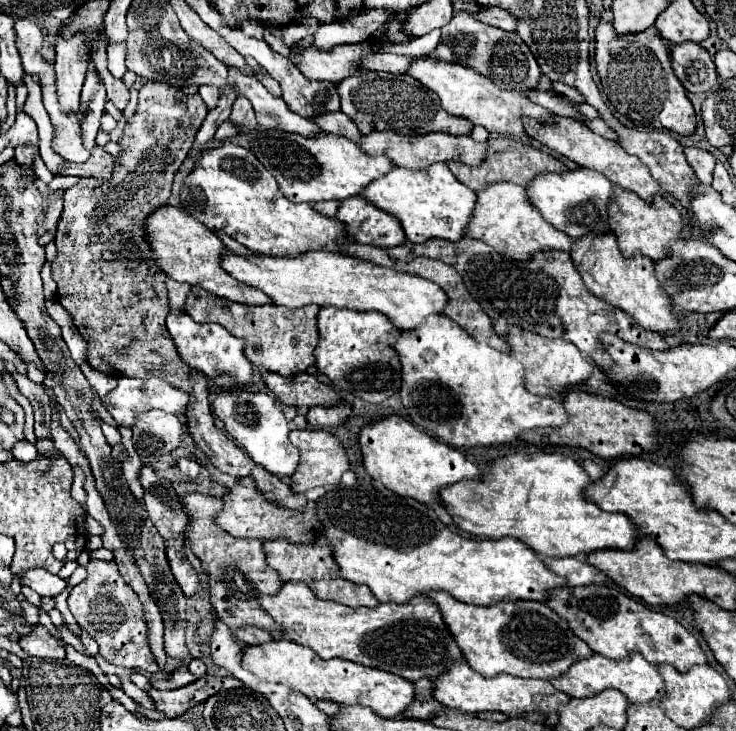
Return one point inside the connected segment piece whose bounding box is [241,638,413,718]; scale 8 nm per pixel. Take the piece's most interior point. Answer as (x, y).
(282, 661)

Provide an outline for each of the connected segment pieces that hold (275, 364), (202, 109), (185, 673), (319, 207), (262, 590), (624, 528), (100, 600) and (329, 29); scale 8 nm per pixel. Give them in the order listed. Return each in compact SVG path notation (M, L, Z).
M193 286L187 294L185 312L195 322L219 322L225 326L233 336L245 340L245 356L251 364L265 366L269 372L281 374L285 378L305 372L309 366L315 364L313 350L319 342L317 332L317 306L303 306L303 308L285 308L285 306L249 306L237 304L227 298L217 298L207 290Z
M147 82L139 90L139 104L137 112L131 120L127 120L127 126L123 130L123 136L119 140L121 154L115 156L115 168L109 180L103 178L83 178L79 184L65 190L65 208L57 224L55 244L57 244L57 256L51 264L53 280L57 282L57 298L61 306L71 314L73 324L81 332L81 336L87 340L87 362L111 376L129 376L129 378L153 378L159 376L167 380L171 386L189 392L189 412L187 412L187 424L191 426L191 436L195 444L205 452L205 456L211 460L211 464L235 478L251 476L257 484L257 490L265 494L267 500L277 502L283 508L289 510L305 510L307 498L305 494L295 494L289 490L285 482L281 482L275 474L269 474L263 466L257 466L249 454L245 454L227 434L215 428L211 406L209 406L209 386L205 374L199 374L191 366L187 366L181 356L177 354L177 348L167 332L165 316L169 314L169 302L167 302L167 288L165 288L165 272L153 262L151 248L147 240L143 238L143 222L151 212L167 204L167 198L171 194L173 176L187 158L187 152L191 150L191 144L195 140L195 134L201 126L201 122L207 116L207 106L201 100L199 94L185 96L179 88L171 84L159 84L159 82Z
M175 668L171 678L159 678L159 676L151 676L149 682L153 688L161 688L161 690L169 690L169 688L183 688L191 682L195 682L197 678L187 670L187 668Z
M315 202L313 208L321 214L325 214L327 218L335 218L335 212L339 208L339 202Z
M187 494L183 498L183 508L189 518L189 524L185 528L185 540L205 568L209 584L209 600L217 610L217 614L221 616L221 620L231 628L233 634L235 628L249 624L261 626L265 630L281 630L279 624L273 622L257 602L257 596L275 594L283 584L283 580L275 574L275 570L269 570L269 566L265 564L265 552L261 542L251 538L235 538L223 532L213 522L215 512L223 508L221 500L215 496Z
M515 452L515 454L495 458L483 474L485 474L485 478L481 478L481 482L455 482L453 486L447 486L445 490L441 490L441 502L445 506L445 512L453 518L453 522L463 532L469 532L475 536L485 536L491 540L511 536L511 538L525 542L537 554L549 556L549 558L587 556L587 554L591 554L595 550L603 550L603 548L631 550L635 546L637 528L625 514L605 512L599 506L595 506L593 502L587 502L583 498L585 486L591 484L591 478L569 456L563 456L557 452L553 452L553 454Z
M89 560L87 578L71 590L67 602L77 624L95 638L95 642L99 644L99 654L107 662L123 668L139 668L147 674L157 672L157 662L147 644L147 624L143 620L143 606L137 594L133 594L133 590L129 590L127 582L121 578L113 560Z
M371 10L365 16L353 16L353 22L331 22L323 24L317 34L313 46L319 50L331 50L339 44L357 44L367 42L371 34L375 34L381 24L385 24L393 16L391 10Z

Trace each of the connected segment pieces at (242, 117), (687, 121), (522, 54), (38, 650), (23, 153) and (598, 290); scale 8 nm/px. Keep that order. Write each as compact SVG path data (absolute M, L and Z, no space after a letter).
M237 96L235 104L233 104L233 112L231 112L229 120L233 124L237 124L241 132L249 132L249 130L257 128L253 106L251 106L251 102L247 98L241 98L241 96Z
M599 20L595 30L595 64L609 102L617 112L627 116L635 126L649 130L671 130L681 136L695 132L697 118L687 98L685 88L677 80L671 68L671 44L651 26L639 34L627 34L619 38L611 22Z
M455 12L453 20L447 26L443 26L441 32L443 32L441 42L433 52L435 58L471 66L473 70L487 74L487 78L491 78L501 88L509 88L509 90L517 90L517 92L533 90L533 86L537 84L537 80L541 76L535 56L531 54L527 44L517 34L487 26L487 24L475 20L473 14L469 14L469 12Z
M35 624L33 634L29 634L29 638L21 638L19 646L29 656L35 656L35 658L55 658L55 660L65 658L65 648L41 624Z
M23 144L23 146L17 146L15 148L15 156L13 160L15 162L21 162L21 166L29 166L29 170L35 170L35 156L37 156L39 148L33 146L33 144Z
M611 232L605 234L605 238L589 238L589 234L585 238L577 238L573 242L571 258L585 286L589 286L593 294L631 314L637 320L637 324L651 332L677 332L677 318L681 316L671 310L669 296L659 288L651 258L641 258L641 254L635 254L633 258L623 258L623 254L617 248L617 240Z

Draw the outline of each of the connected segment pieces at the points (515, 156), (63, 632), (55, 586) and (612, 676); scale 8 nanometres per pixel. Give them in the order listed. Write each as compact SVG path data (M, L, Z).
M497 136L497 138L489 138L489 150L485 154L485 162L481 162L481 166L465 166L461 162L447 162L449 170L455 174L455 178L459 178L459 182L463 182L465 186L469 186L471 190L479 192L481 188L485 188L487 184L495 184L495 182L513 182L519 186L527 186L537 174L543 172L565 172L567 168L553 158L547 152L541 152L517 138L505 138L505 136Z
M57 628L57 634L59 634L59 638L65 642L65 644L69 644L69 646L73 646L75 650L79 650L79 652L83 652L85 654L85 648L83 648L83 644L81 644L81 640L77 640L73 634L71 634L71 630L69 628Z
M43 568L25 570L19 576L19 580L21 580L21 586L29 586L39 596L57 596L65 588L65 580L61 580L59 576L51 574L49 570L43 570Z
M593 654L589 658L583 658L583 660L577 660L571 670L567 670L561 678L553 678L551 684L573 696L573 698L587 698L587 696L593 696L605 688L615 688L619 692L623 692L627 696L629 702L649 702L649 700L655 700L655 698L663 698L665 690L663 690L663 680L657 672L657 668L653 664L649 664L645 658L641 658L641 654L629 654L625 656L623 660L611 660L611 658L605 658L605 656L599 656L599 654Z

